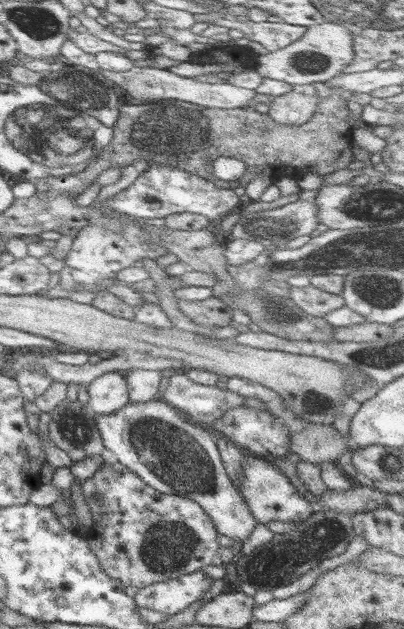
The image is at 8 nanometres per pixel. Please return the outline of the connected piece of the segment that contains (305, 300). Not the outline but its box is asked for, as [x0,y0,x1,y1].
[289,284,344,318]

